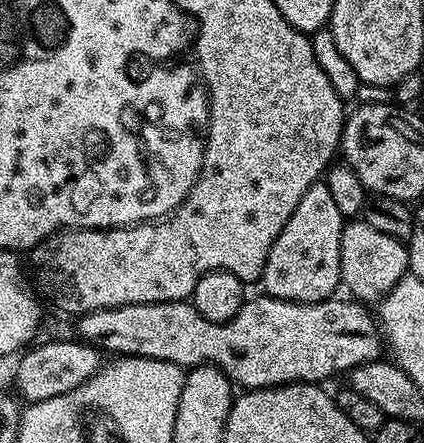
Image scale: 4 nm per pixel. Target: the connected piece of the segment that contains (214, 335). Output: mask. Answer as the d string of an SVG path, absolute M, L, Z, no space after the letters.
M261 296L262 298L247 297L243 301L242 306L236 312L236 316L232 316L232 320L227 322L210 322L204 316L200 316L193 304L183 300L181 302L149 302L148 304L128 304L127 306L117 306L111 310L93 310L87 314L81 315L77 319L78 334L77 337L81 341L97 346L99 351L107 352L114 356L129 356L131 358L151 358L152 360L168 360L172 364L189 368L192 366L219 366L228 377L231 383L242 385L246 390L263 390L265 386L284 386L292 382L309 382L311 384L325 383L325 378L334 378L337 374L345 375L357 366L363 366L366 362L376 362L383 357L384 339L380 333L379 323L376 321L373 313L363 303L357 300L351 300L349 297L338 298L339 296L331 296L325 298L323 302L286 302L283 298L271 298L269 296Z

